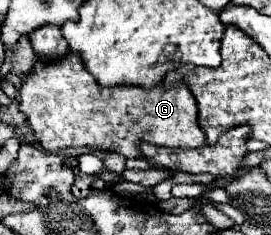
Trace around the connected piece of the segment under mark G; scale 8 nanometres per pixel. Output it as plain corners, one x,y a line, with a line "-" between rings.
67,52
65,56
55,58
55,60
43,60
43,58
37,56
33,68
23,76
23,84
21,84
21,90
19,90
19,110
23,114
27,114
29,126
33,128
33,134
35,134
35,140
47,152
57,152
59,148
69,148
69,146
75,146
75,148
87,146
87,148
93,148
93,150
113,150
113,152
123,154
125,158
139,158
141,156
141,152
139,152
141,142
149,142
149,144
155,144
155,146
169,146
169,148
199,148
199,146
205,144
205,134
199,130
199,124
197,124
197,102
189,94
187,86
165,88
163,84
157,84
153,88
143,88
143,86
111,86
111,88
105,88
105,86
99,86
95,82
95,78
91,78
91,74
87,74
87,68
85,68
85,64
83,64
83,60
77,52

